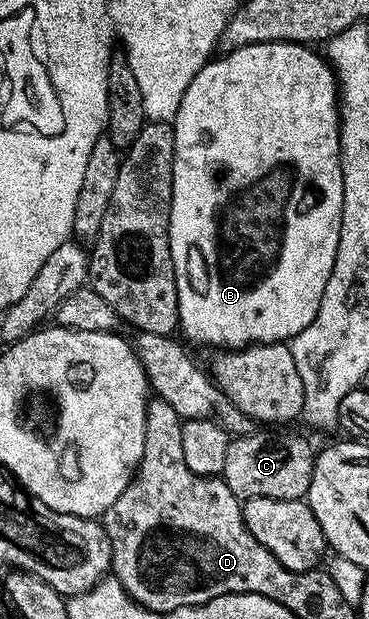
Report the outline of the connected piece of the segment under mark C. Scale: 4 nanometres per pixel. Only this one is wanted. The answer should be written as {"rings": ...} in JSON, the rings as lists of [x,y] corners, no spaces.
{"rings":[[[242,434],[234,437],[227,448],[227,460],[223,460],[223,472],[227,488],[235,492],[235,496],[242,500],[247,498],[274,498],[275,500],[304,499],[309,492],[311,484],[311,472],[313,471],[313,459],[315,449],[305,438],[297,434]]]}

